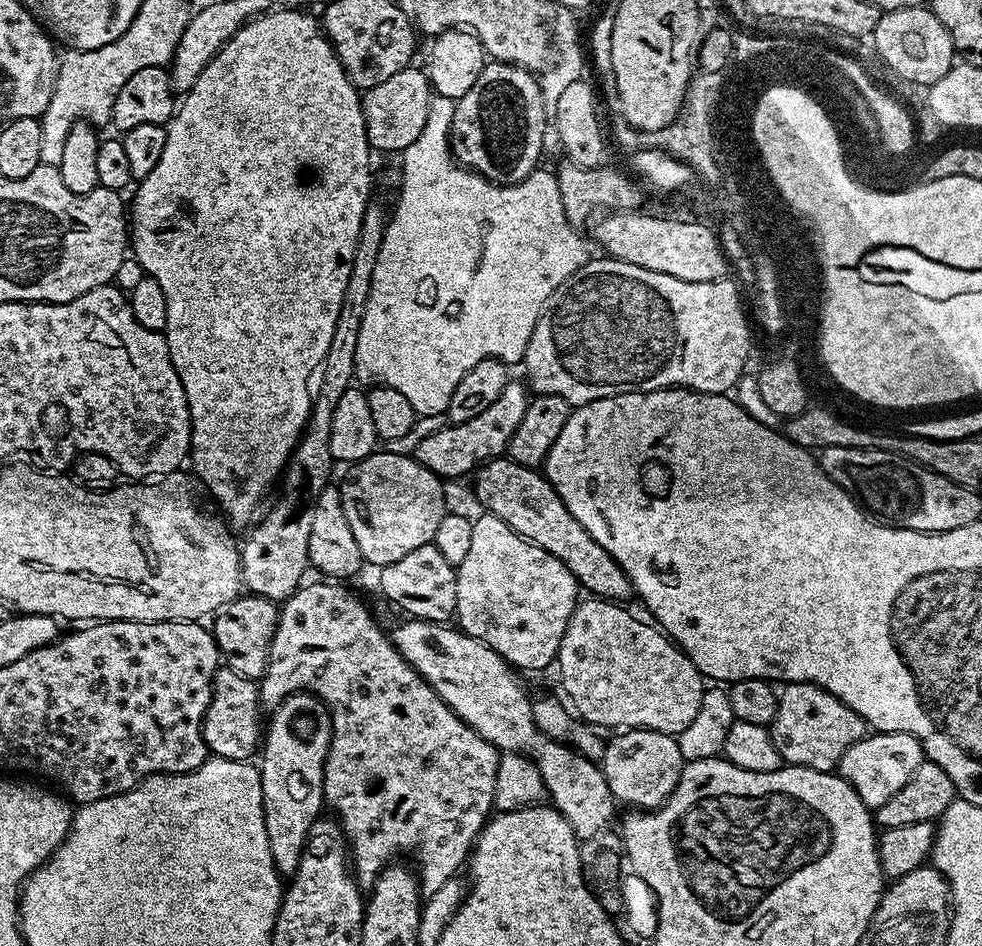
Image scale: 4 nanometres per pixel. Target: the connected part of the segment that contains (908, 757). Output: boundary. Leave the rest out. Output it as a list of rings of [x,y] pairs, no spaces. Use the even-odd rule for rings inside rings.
[[[873,731],[865,735],[863,740],[854,742],[854,746],[850,746],[846,754],[842,754],[838,774],[846,782],[850,782],[850,786],[854,786],[858,798],[862,798],[868,809],[875,810],[885,802],[890,802],[890,798],[894,798],[894,794],[898,794],[898,790],[902,790],[902,786],[910,782],[914,770],[918,770],[924,759],[924,748],[918,738],[905,732]]]

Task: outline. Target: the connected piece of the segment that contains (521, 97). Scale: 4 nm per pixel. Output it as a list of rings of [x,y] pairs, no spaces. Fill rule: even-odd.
[[[501,60],[485,63],[478,82],[462,94],[454,106],[452,123],[452,154],[457,164],[471,168],[473,172],[492,180],[495,184],[517,184],[522,182],[541,163],[540,155],[544,152],[544,131],[546,114],[542,106],[542,90],[539,79],[527,68],[517,64],[507,64]]]

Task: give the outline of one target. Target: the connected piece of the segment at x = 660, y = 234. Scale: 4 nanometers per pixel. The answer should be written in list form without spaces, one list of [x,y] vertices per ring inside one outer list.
[[[612,210],[595,221],[596,240],[611,259],[642,266],[642,270],[670,274],[670,278],[682,278],[682,282],[725,279],[728,264],[724,261],[720,240],[706,225],[692,220],[663,220],[644,211]]]

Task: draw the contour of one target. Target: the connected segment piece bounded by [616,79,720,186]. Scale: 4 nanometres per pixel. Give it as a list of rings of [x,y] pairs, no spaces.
[[[692,79],[685,96],[685,103],[674,122],[654,132],[642,131],[629,124],[622,124],[616,136],[621,148],[626,150],[625,153],[660,149],[689,165],[701,179],[703,177],[714,186],[719,183],[720,176],[718,166],[714,162],[714,149],[708,136],[708,112],[710,112],[712,100],[708,90],[700,84],[702,84],[700,80]]]

